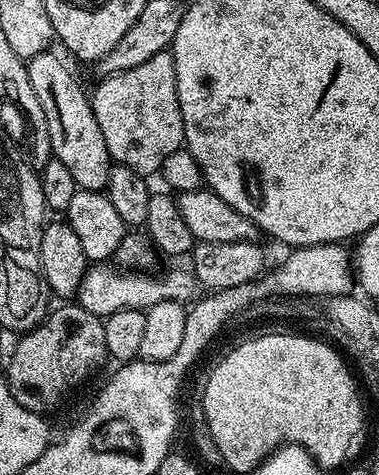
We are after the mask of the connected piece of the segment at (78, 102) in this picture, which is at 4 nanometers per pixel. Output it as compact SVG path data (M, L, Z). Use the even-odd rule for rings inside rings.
M42 52L26 61L28 83L32 83L32 91L36 91L36 99L40 99L44 107L50 152L53 160L68 167L79 189L101 193L106 188L112 168L108 143L104 143L104 135L100 132L100 123L96 123L96 115L90 106L87 92L85 94L82 91L82 85L74 78L73 71L52 52Z

